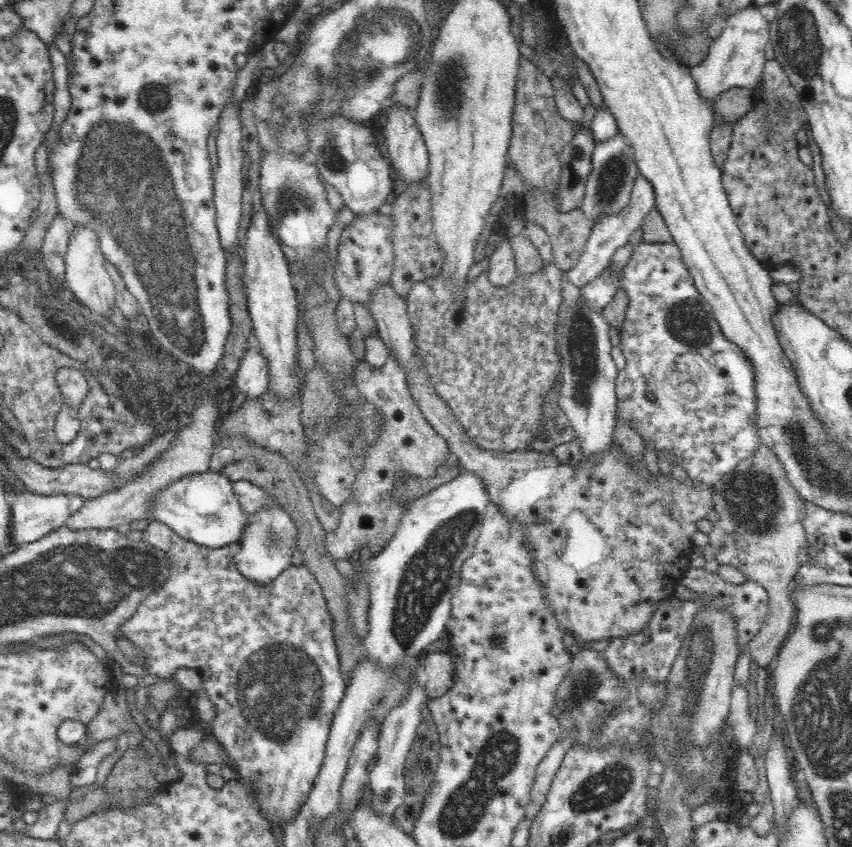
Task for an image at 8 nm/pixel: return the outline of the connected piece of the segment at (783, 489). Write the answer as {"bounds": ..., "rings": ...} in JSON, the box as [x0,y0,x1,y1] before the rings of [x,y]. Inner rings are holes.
{"bounds":[709,442,808,667],"rings":[[[758,442],[756,452],[751,457],[741,460],[733,475],[724,474],[722,480],[713,487],[715,511],[719,518],[713,523],[709,532],[709,544],[716,549],[715,558],[719,564],[730,564],[744,573],[750,580],[759,582],[769,593],[769,614],[758,634],[750,640],[749,652],[751,658],[760,667],[768,667],[772,658],[779,653],[779,648],[788,636],[788,630],[794,618],[794,603],[790,593],[794,575],[799,571],[800,565],[807,562],[808,541],[803,525],[805,515],[805,500],[790,485],[784,465],[778,455]]]}

